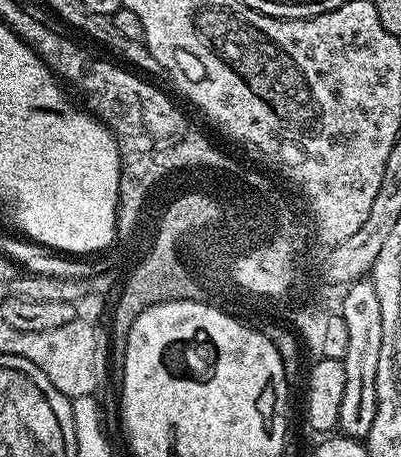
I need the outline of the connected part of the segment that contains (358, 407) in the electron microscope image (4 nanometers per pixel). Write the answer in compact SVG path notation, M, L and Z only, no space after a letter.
M370 279L357 280L342 294L341 316L349 331L349 347L345 347L342 362L345 367L345 391L341 399L341 415L337 426L344 437L366 439L377 415L377 363L381 356L381 302L377 300L377 287Z

